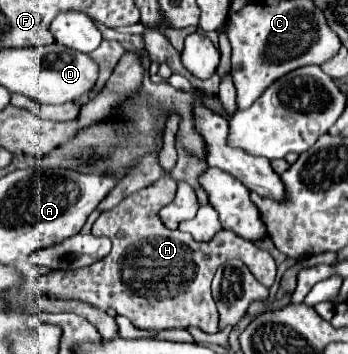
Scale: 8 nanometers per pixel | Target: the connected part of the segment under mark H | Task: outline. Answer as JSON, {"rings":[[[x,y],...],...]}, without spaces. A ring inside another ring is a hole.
{"rings":[[[161,178],[159,182],[127,196],[113,210],[103,212],[93,224],[93,234],[111,238],[113,250],[91,266],[57,270],[61,272],[59,282],[51,280],[51,274],[45,276],[47,282],[43,284],[43,292],[51,298],[87,302],[99,310],[115,308],[117,314],[127,316],[137,328],[145,330],[199,326],[205,332],[217,332],[219,318],[211,298],[211,280],[221,262],[231,258],[243,260],[251,274],[271,288],[277,264],[267,250],[261,250],[253,242],[247,242],[227,230],[219,230],[209,242],[197,242],[187,232],[163,226],[159,220],[159,208],[169,204],[167,182],[173,180]]]}

